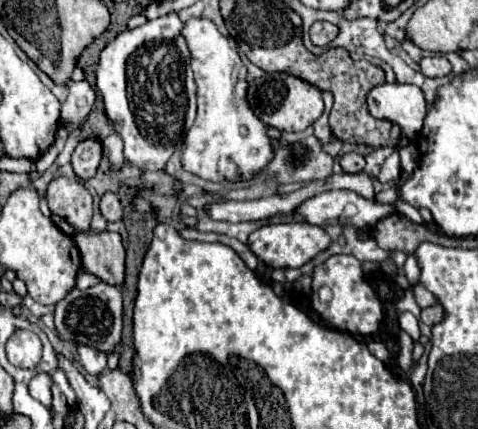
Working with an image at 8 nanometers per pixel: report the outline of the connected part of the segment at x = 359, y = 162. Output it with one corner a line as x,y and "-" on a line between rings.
351,151
351,153
345,153
345,155
339,159
339,165
341,165
341,169
347,171
347,173
359,173
359,171
363,171
363,167
365,167
365,157
363,157
361,153
357,153
357,151

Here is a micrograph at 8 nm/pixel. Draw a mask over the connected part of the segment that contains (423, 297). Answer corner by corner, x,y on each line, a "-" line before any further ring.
415,283
413,285
413,295
415,295
415,301
419,307
429,307
429,305
435,305
435,297
433,293
429,293
421,283

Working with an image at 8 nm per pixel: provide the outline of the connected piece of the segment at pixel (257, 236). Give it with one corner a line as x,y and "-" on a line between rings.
273,223
255,229
249,235
249,249
265,261
269,267
301,267
309,259
313,259
319,251
331,245
331,237
325,233
323,227
305,225
305,223

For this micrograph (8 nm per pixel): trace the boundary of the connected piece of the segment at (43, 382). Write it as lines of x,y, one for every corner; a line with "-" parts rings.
43,373
36,375
30,381
28,388
33,398
41,401
41,403
51,409
51,377
49,374

